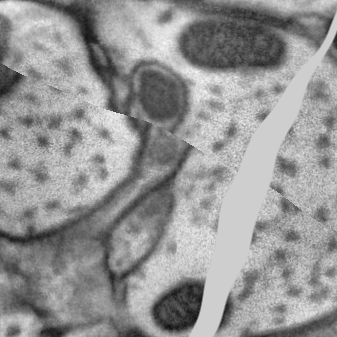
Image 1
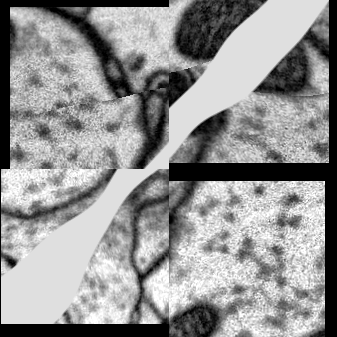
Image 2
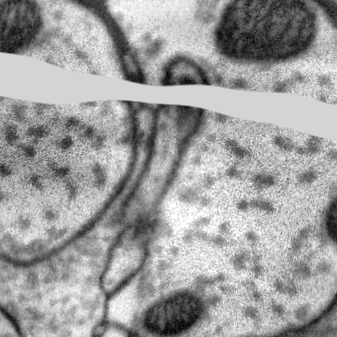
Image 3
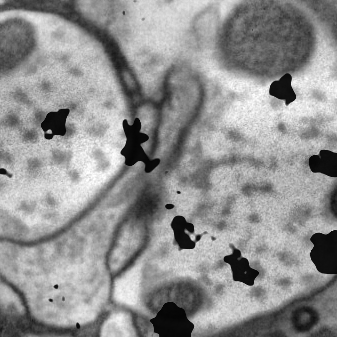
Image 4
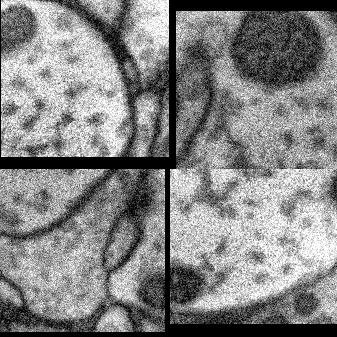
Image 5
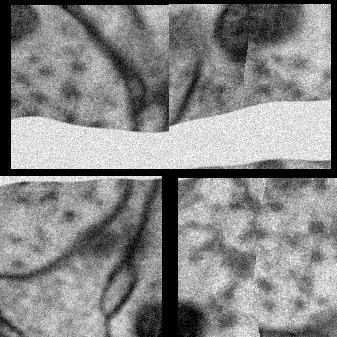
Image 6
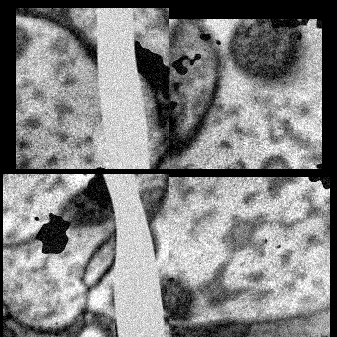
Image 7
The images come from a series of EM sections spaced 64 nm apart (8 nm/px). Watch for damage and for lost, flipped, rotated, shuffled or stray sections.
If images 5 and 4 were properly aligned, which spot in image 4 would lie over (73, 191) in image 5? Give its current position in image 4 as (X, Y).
(77, 197)

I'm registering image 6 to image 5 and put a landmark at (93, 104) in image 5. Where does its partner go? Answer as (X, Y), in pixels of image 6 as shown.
(99, 111)

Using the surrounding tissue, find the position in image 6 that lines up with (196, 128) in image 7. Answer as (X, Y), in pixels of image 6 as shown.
(177, 109)

